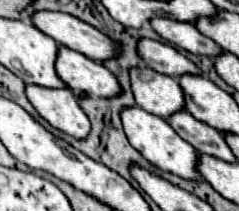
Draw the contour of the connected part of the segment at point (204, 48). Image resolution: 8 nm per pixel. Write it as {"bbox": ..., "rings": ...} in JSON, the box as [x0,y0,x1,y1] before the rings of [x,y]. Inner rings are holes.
{"bbox":[149,17,221,57],"rings":[[[153,17],[149,23],[167,43],[181,47],[189,53],[207,55],[207,57],[215,57],[221,53],[221,47],[213,39],[199,33],[193,23],[173,21],[169,17]]]}

